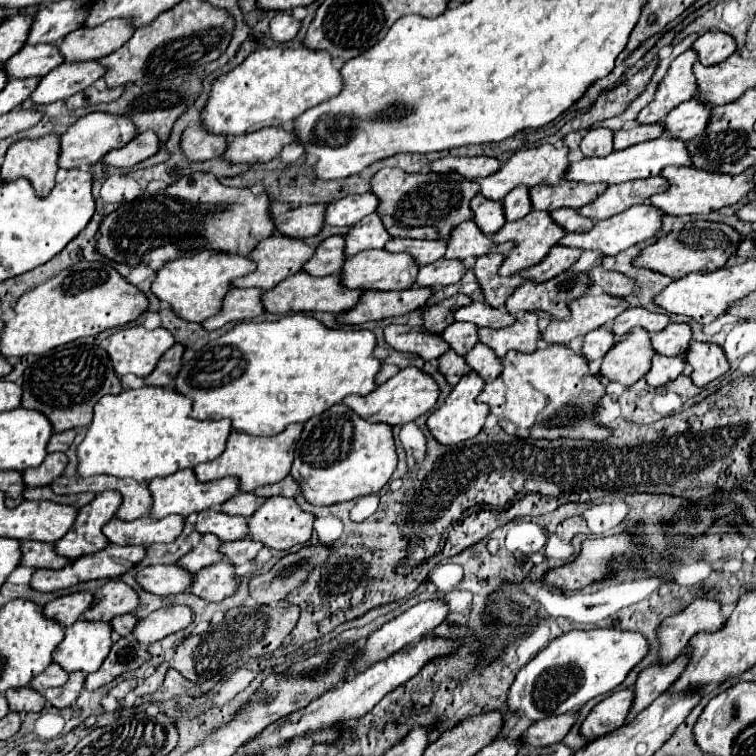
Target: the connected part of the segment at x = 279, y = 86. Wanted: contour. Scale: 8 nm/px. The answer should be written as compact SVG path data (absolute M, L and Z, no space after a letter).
M305 47L257 49L241 65L213 81L209 99L201 109L201 125L207 133L227 139L253 133L261 127L289 125L303 111L331 99L341 89L339 69L333 67L325 51L309 51Z

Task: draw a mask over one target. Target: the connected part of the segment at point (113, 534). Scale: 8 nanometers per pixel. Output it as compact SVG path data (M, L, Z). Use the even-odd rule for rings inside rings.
M169 515L163 519L139 517L135 521L113 519L103 527L105 537L115 545L153 545L175 541L185 527L185 517Z

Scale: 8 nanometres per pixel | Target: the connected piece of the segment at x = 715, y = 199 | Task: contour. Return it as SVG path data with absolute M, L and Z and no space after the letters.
M665 167L661 173L669 183L669 191L653 195L651 203L665 211L667 215L695 215L695 213L709 213L727 205L735 205L737 201L745 199L749 191L753 191L753 171L755 167L747 167L741 175L727 175L727 173L709 173L705 169L695 167Z

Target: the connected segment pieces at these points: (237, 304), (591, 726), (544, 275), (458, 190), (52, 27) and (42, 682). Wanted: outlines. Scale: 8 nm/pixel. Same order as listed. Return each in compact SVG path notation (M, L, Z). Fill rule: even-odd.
M235 287L229 291L229 295L225 295L221 311L205 319L201 325L213 331L213 329L221 329L225 323L253 319L263 313L265 313L265 307L261 303L261 289L237 289Z
M633 689L613 691L609 697L599 701L591 713L581 723L581 735L587 741L593 741L597 737L603 737L615 729L619 729L625 723L625 717L629 713L633 701Z
M557 245L557 247L553 247L553 249L549 251L549 255L547 255L539 265L529 267L527 271L521 271L521 275L523 275L523 277L529 275L529 277L531 277L533 281L537 281L537 283L547 281L547 279L559 275L561 271L569 269L569 267L581 257L581 253L583 253L583 251L577 251L575 247L561 247L561 245Z
M385 167L373 175L371 191L381 199L377 213L393 237L437 239L449 237L453 227L473 219L469 203L479 193L479 183L457 173L405 173Z
M81 1L47 3L33 17L25 45L39 45L39 43L57 45L67 33L79 29L85 17L87 7Z
M53 663L53 665L51 665L49 669L45 669L41 675L33 677L29 685L31 685L33 689L37 689L39 693L43 693L43 691L49 689L49 687L61 687L61 685L65 685L65 683L67 683L67 677L69 677L69 673L61 671L61 667L57 667L57 663Z

